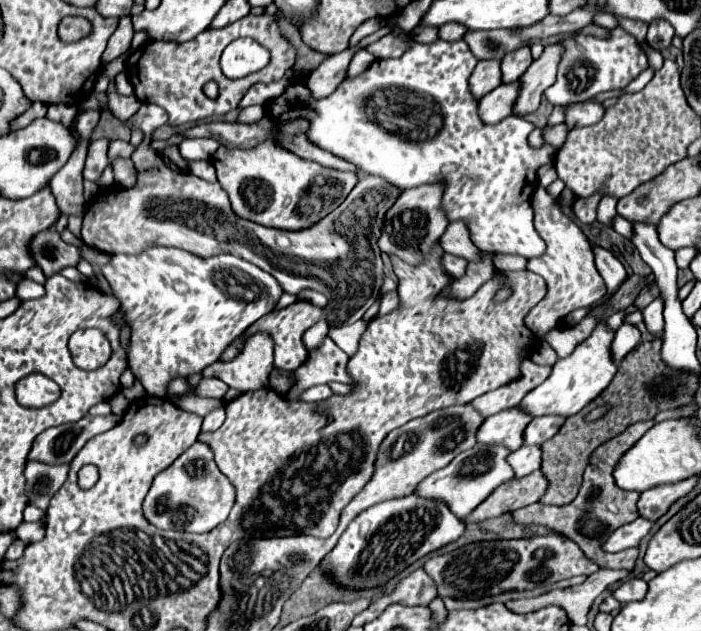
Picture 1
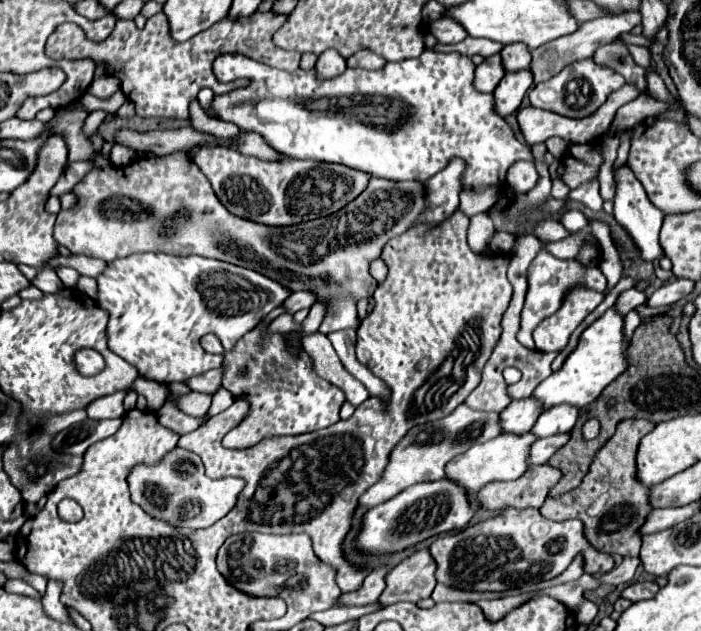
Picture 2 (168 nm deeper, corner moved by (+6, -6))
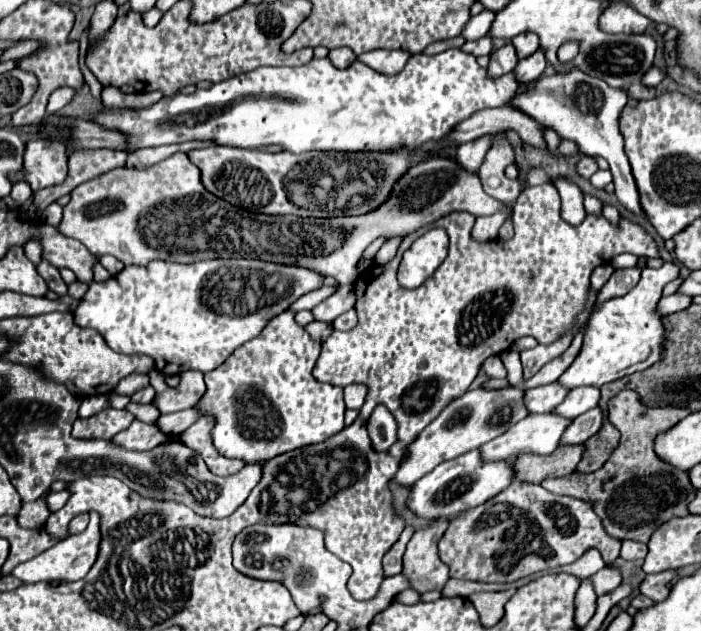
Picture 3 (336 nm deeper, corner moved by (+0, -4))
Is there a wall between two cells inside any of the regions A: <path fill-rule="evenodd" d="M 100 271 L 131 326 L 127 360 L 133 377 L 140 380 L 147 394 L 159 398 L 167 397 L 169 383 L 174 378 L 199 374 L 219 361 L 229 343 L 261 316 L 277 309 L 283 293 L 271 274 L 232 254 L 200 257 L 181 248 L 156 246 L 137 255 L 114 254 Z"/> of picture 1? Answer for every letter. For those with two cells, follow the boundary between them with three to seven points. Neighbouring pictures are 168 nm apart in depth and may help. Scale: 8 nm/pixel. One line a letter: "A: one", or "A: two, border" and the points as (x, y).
A: one

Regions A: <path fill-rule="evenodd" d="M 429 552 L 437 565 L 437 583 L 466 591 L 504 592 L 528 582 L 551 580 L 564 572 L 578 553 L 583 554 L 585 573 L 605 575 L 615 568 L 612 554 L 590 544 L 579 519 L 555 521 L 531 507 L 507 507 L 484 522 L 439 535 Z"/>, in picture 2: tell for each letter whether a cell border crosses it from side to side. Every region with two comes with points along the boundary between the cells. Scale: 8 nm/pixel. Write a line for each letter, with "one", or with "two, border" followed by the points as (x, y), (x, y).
A: one

